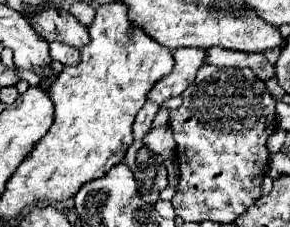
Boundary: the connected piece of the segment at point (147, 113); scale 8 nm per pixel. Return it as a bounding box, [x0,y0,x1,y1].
[135,101,159,139]

